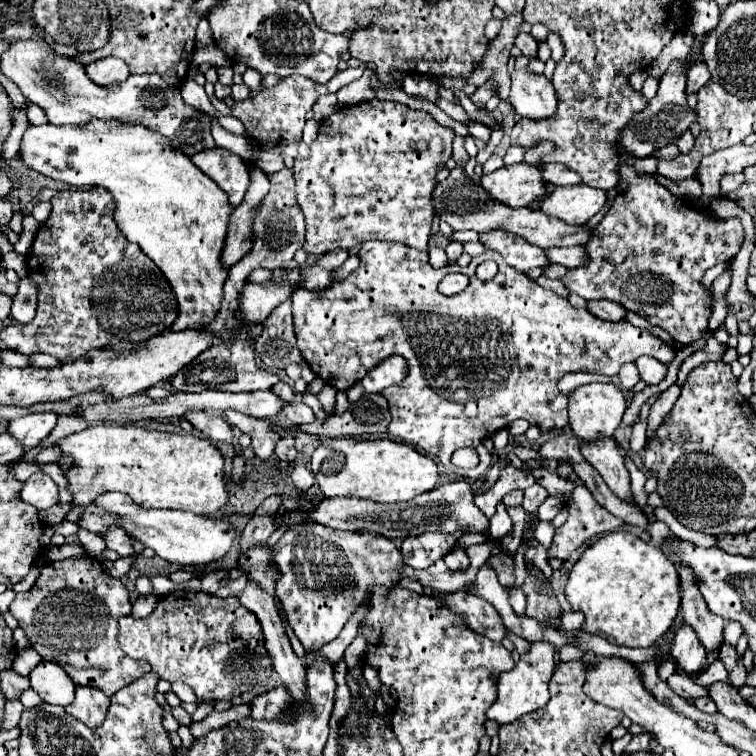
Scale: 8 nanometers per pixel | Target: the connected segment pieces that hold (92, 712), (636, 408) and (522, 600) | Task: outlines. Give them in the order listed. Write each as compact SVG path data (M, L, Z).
M76 687L76 699L66 707L66 711L88 727L98 727L104 721L108 705L110 699L102 691L96 691L94 687Z
M648 385L648 387L644 389L644 391L636 393L636 395L633 396L631 404L628 406L627 410L625 411L622 421L627 425L634 424L639 417L642 403L644 403L644 401L646 401L646 399L648 399L650 395L654 395L654 393L658 393L656 385Z
M508 589L510 605L518 617L526 617L526 595L520 589Z

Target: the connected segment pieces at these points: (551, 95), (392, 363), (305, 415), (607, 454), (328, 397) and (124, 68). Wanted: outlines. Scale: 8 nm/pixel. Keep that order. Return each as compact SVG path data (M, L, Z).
M524 67L522 71L514 71L510 77L512 77L510 103L518 115L530 119L554 115L556 91L550 79L528 71L528 67Z
M390 355L388 359L382 359L368 375L360 381L366 393L378 393L380 389L400 383L408 375L406 359L400 355Z
M288 401L284 403L284 415L294 423L294 425L300 425L300 423L312 423L314 421L314 413L308 405L304 405L302 401Z
M592 439L592 443L584 443L580 447L584 459L602 475L606 485L622 499L632 499L630 495L630 477L624 467L624 459L616 449L616 441L608 439Z
M328 385L320 391L320 401L322 401L322 405L324 405L324 409L326 409L328 413L332 413L334 395L336 395L336 389L334 389L334 387L328 387Z
M118 57L98 59L98 61L90 63L90 65L86 65L86 73L94 83L100 83L100 85L120 83L130 75L128 65Z

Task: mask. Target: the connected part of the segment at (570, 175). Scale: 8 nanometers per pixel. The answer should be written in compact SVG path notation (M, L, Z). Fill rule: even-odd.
M546 163L544 167L544 179L552 185L578 185L582 183L580 175L560 163Z

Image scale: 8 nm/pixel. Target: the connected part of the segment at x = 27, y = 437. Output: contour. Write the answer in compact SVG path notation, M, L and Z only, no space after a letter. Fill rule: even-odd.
M54 411L30 413L30 415L22 415L22 417L12 419L8 431L24 445L24 451L30 451L42 439L48 437L48 433L56 425L56 419L58 419L58 413L54 413Z

